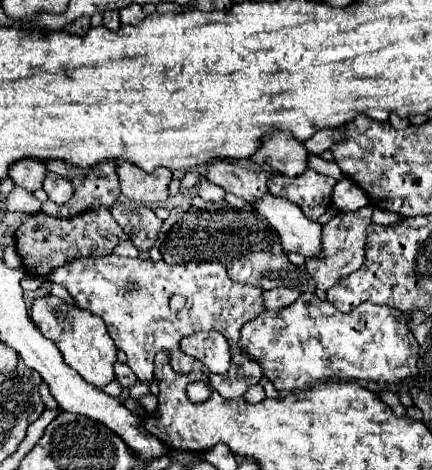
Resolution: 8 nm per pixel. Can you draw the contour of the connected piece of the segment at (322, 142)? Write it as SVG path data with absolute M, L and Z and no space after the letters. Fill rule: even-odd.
M325 129L325 131L317 131L317 135L313 135L311 139L305 141L305 149L313 155L321 155L323 151L327 151L333 143L343 141L345 135L339 133L337 129Z

